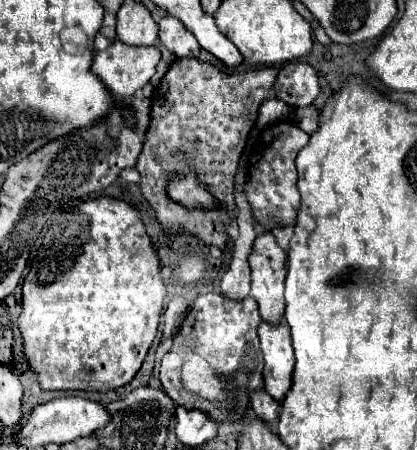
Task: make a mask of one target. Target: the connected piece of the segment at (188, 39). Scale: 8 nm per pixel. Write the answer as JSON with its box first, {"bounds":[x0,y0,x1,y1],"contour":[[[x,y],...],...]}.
{"bounds":[159,16,201,58],"contour":[[[165,16],[159,22],[159,40],[177,58],[185,58],[185,56],[187,58],[197,58],[199,56],[199,50],[201,50],[199,42],[173,16]]]}

